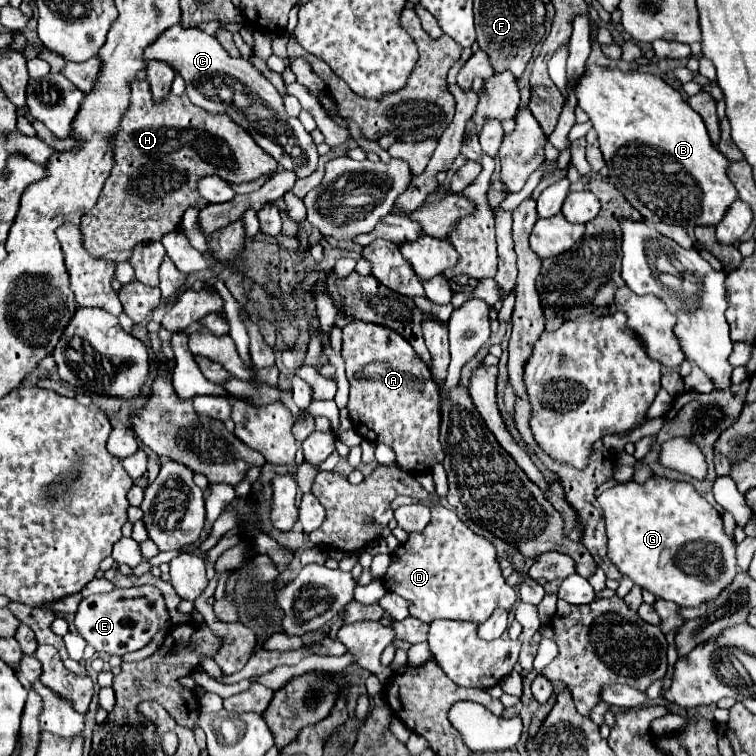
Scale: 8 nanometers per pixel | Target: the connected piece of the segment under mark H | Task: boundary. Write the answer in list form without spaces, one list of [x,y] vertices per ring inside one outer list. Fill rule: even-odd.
[[[144,79],[134,81],[130,87],[130,107],[114,137],[116,163],[98,203],[80,221],[86,251],[96,257],[110,251],[126,251],[138,243],[160,241],[166,233],[180,227],[188,207],[206,207],[206,201],[194,189],[202,173],[214,173],[230,183],[248,183],[278,171],[278,163],[224,113],[210,115],[198,109],[186,93],[154,103],[150,85]]]

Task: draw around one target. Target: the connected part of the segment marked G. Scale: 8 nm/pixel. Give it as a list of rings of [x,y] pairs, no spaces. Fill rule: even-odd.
[[[650,477],[646,483],[626,481],[618,483],[598,497],[604,511],[606,533],[608,533],[608,557],[614,565],[630,577],[636,585],[652,591],[660,599],[678,603],[680,607],[698,607],[704,601],[712,603],[718,593],[730,585],[736,565],[736,543],[724,533],[720,513],[696,493],[696,489],[686,481],[668,481],[662,477]]]

